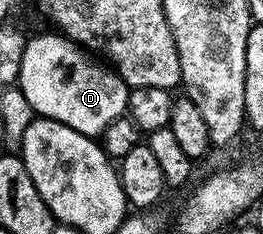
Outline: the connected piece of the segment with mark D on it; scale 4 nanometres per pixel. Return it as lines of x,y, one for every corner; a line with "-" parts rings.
58,33
28,37
21,56
17,89
25,100
29,100
38,117
52,118
87,138
95,138
102,135
113,120
127,114
129,87
110,65
94,60
99,61
86,49

